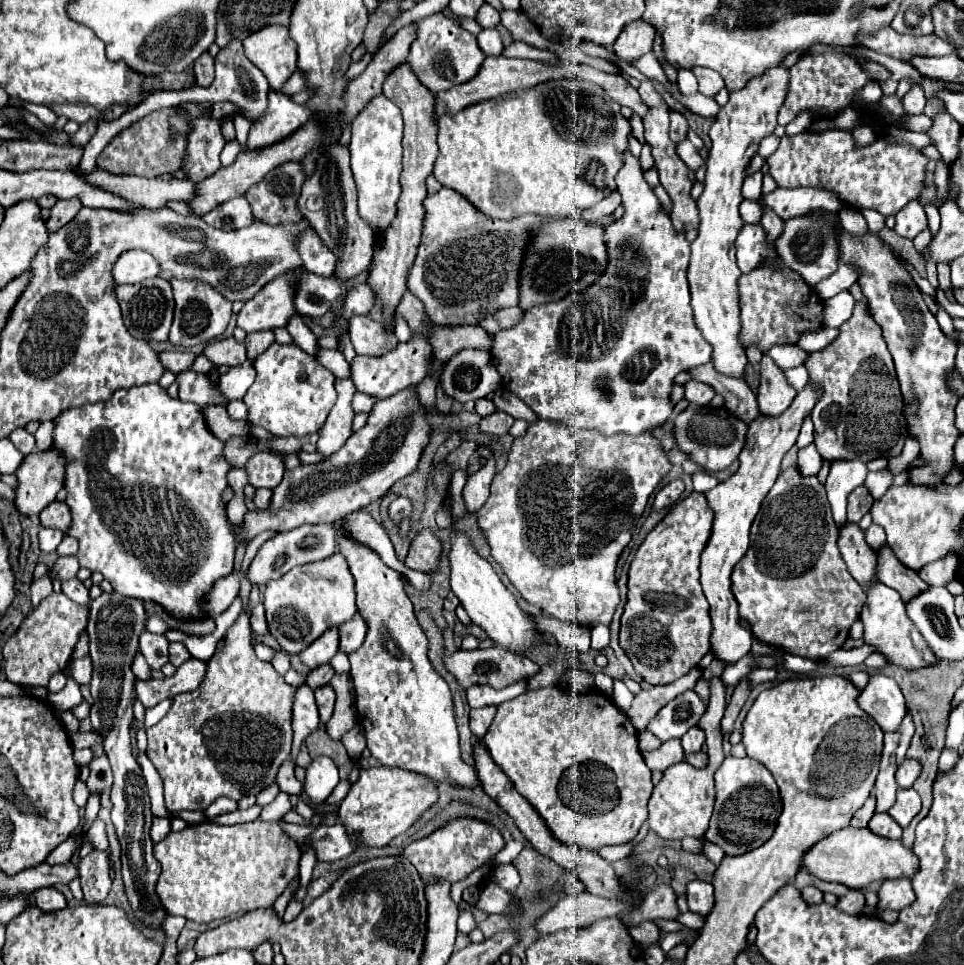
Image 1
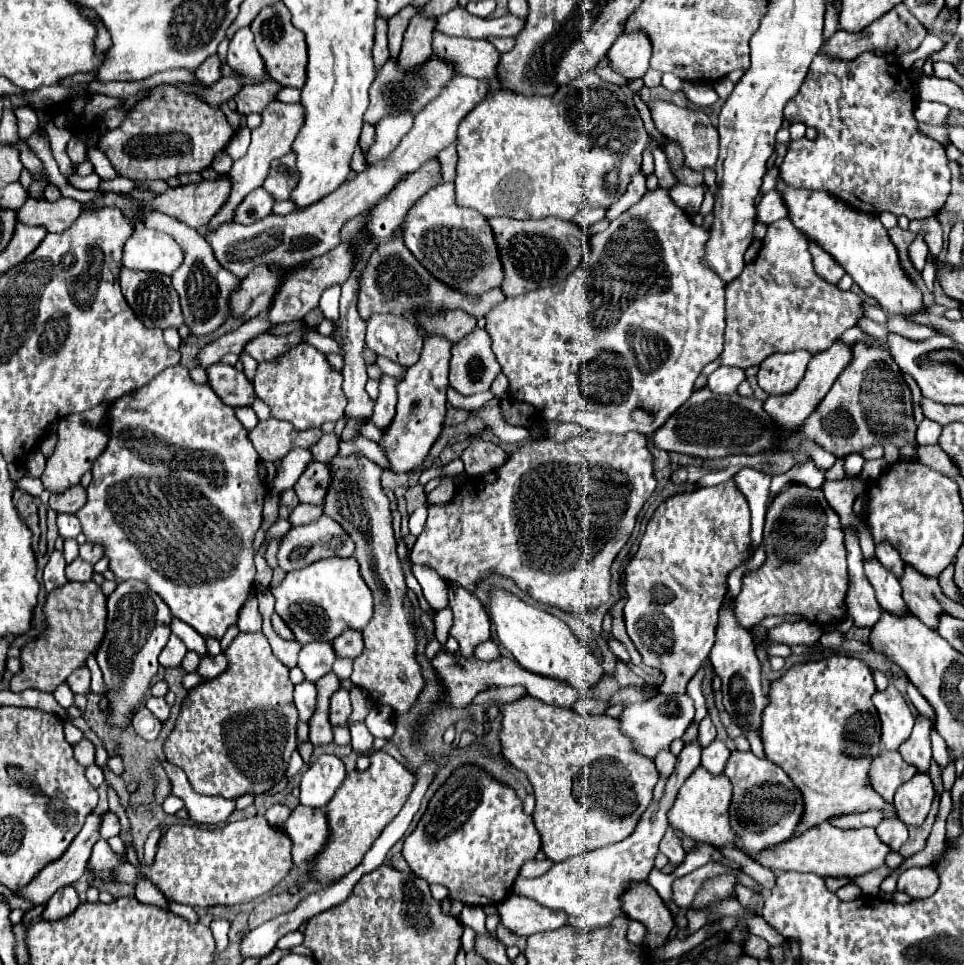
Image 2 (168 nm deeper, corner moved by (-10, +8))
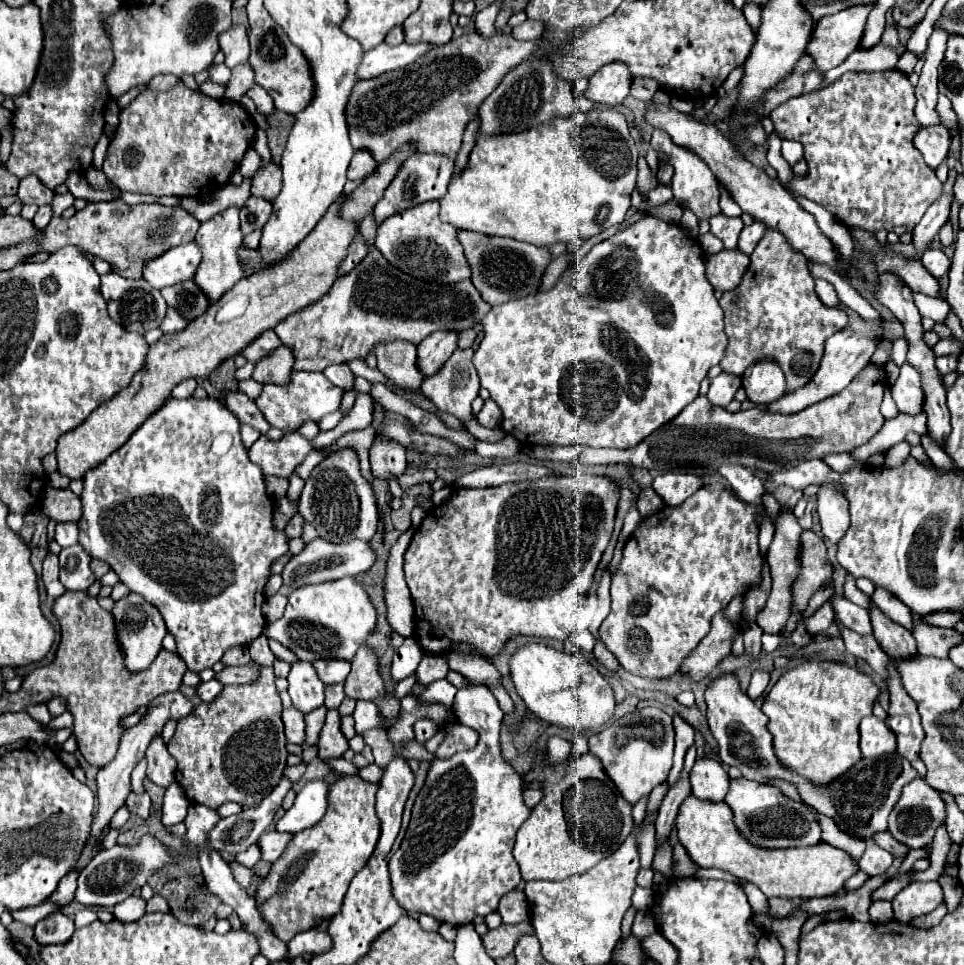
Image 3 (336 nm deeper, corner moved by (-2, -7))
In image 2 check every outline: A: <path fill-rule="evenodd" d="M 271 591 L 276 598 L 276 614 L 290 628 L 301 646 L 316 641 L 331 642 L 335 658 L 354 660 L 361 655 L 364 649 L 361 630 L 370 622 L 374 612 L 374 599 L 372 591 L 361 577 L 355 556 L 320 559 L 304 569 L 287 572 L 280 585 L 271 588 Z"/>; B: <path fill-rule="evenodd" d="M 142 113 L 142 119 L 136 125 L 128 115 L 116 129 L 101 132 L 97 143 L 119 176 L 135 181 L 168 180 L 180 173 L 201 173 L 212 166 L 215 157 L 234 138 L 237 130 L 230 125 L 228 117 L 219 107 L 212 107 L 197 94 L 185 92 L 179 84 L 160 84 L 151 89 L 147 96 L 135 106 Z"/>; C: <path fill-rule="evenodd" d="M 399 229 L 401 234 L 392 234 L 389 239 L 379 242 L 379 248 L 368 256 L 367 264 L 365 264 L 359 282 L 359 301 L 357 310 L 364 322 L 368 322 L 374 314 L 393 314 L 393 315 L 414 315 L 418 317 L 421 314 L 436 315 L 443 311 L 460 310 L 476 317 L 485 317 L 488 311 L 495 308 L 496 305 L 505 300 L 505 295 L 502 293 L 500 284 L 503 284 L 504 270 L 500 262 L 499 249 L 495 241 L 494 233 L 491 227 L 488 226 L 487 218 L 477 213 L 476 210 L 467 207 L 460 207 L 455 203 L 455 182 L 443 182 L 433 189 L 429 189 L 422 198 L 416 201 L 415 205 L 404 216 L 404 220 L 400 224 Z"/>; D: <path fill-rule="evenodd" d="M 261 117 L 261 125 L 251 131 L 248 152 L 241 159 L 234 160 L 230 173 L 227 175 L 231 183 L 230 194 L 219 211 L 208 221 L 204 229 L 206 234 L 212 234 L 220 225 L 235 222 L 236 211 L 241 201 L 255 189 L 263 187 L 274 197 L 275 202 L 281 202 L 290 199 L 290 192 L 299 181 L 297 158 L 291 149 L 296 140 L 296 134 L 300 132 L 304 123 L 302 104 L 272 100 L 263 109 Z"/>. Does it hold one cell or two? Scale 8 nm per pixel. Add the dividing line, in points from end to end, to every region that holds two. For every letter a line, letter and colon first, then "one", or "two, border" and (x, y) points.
A: two, border (360, 631), (349, 629), (341, 632), (330, 641)
B: one
C: two, border (401, 234), (403, 244), (413, 256), (433, 276), (450, 287), (471, 295), (498, 288)
D: two, border (290, 152), (278, 156), (270, 163), (268, 172), (261, 184), (262, 186)

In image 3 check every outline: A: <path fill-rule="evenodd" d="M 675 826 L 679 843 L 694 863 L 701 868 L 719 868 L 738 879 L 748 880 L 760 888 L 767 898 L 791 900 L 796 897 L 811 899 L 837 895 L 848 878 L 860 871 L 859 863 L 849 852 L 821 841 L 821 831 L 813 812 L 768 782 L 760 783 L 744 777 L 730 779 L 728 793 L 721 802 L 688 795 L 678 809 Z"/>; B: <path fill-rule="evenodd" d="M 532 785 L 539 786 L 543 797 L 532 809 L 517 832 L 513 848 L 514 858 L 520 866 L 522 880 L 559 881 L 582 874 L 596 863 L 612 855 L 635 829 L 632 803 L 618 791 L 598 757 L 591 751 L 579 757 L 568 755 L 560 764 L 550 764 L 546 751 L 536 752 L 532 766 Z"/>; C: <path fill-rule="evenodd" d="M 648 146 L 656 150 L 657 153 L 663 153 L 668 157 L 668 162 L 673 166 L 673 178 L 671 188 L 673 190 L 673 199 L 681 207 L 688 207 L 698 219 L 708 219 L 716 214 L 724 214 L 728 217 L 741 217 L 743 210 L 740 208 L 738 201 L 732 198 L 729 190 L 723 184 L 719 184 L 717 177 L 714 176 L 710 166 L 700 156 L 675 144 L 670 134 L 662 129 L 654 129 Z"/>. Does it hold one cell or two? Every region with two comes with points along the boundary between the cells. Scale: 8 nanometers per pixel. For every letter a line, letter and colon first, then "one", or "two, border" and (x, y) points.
A: two, border (724, 800), (731, 809), (733, 826), (747, 841), (757, 847), (796, 847), (820, 841)
B: one
C: two, border (719, 184), (718, 207), (721, 212)

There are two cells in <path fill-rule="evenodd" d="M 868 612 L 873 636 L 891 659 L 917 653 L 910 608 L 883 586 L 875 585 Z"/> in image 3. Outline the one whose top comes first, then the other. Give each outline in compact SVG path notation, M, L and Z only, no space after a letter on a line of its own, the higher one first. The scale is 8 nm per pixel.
M875 585L874 592L870 599L890 620L894 620L897 624L907 628L907 630L911 631L913 629L910 608L908 608L906 604L901 603L900 599L897 599L897 596L892 595L892 592L884 589L883 586Z
M873 601L867 609L872 623L873 636L891 659L916 655L917 643L912 631L890 620Z

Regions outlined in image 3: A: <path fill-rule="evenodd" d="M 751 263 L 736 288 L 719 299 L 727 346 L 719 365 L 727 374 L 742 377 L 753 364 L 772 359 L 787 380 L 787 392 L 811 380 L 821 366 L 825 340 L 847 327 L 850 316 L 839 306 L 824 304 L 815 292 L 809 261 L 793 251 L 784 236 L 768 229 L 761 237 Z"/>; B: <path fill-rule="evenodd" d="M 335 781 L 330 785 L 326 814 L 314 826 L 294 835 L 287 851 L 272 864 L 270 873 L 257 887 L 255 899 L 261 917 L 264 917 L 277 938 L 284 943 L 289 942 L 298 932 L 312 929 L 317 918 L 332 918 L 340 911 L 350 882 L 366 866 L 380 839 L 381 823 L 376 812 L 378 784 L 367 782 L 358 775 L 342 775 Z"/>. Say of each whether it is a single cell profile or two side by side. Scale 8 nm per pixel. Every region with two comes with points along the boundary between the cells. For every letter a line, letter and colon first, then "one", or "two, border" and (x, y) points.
A: one
B: one

